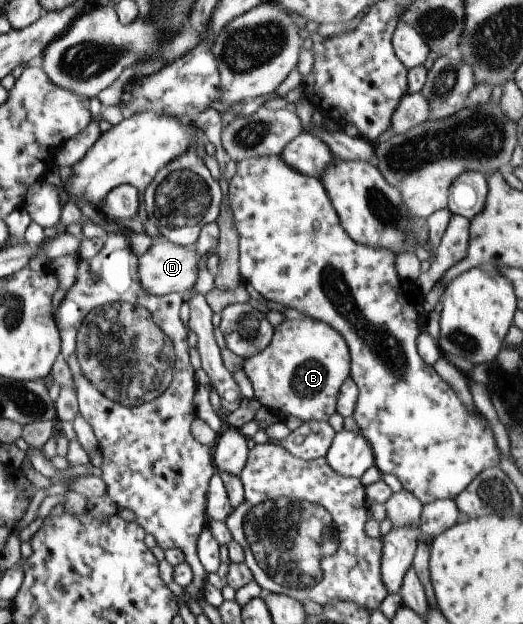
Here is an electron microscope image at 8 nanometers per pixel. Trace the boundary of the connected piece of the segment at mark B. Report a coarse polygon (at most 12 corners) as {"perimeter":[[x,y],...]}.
{"perimeter":[[285,319],[241,365],[258,405],[327,421],[349,374],[343,337]]}

